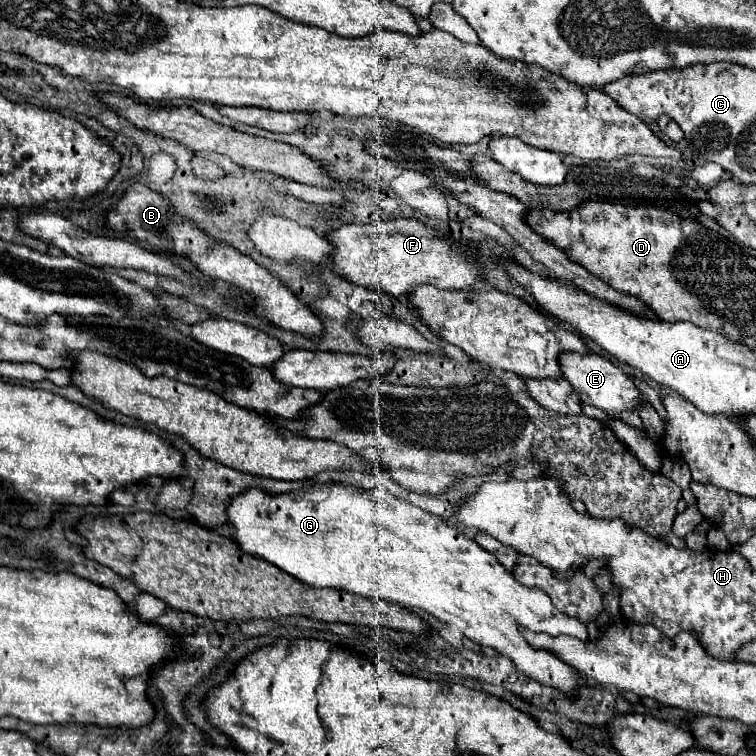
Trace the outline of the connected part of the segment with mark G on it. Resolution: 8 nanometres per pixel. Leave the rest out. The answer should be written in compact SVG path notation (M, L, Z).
M328 482L308 490L296 490L292 494L264 494L264 490L252 488L232 498L232 502L226 506L226 516L232 540L244 554L260 558L308 586L342 588L352 594L378 598L408 608L420 608L432 614L436 620L460 628L460 632L472 642L494 648L502 656L508 656L516 664L518 672L524 672L542 684L570 692L580 682L580 674L554 654L530 648L518 632L518 624L532 632L546 632L550 636L568 634L580 640L588 640L586 626L570 616L556 616L556 608L542 590L532 590L518 584L488 550L464 536L454 524L420 510L410 502L390 496L384 486L360 490L356 486Z

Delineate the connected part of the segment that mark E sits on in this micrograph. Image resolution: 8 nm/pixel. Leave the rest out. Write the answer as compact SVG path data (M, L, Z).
M564 352L560 354L560 370L562 378L570 382L584 404L606 410L608 414L622 414L626 410L634 410L636 404L644 402L640 392L634 388L634 382L628 374L624 374L618 366L614 366L608 358L600 354L580 354L580 352Z

